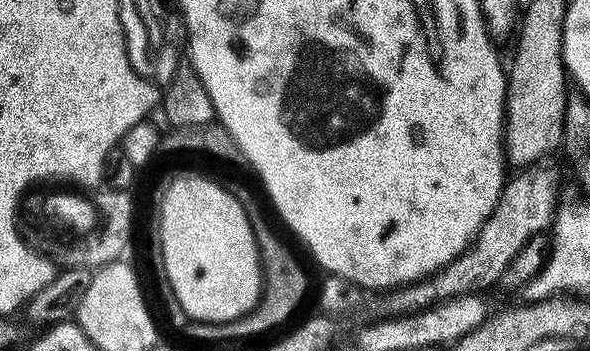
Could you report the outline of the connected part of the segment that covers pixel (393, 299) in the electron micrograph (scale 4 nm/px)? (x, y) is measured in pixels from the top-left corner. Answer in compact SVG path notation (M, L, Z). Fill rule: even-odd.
M546 166L523 168L514 174L518 176L511 175L492 214L474 237L474 243L469 244L451 264L435 272L433 276L415 280L412 284L383 295L386 297L378 304L381 315L386 318L416 315L434 304L443 304L445 300L457 296L482 294L485 293L485 288L497 285L512 258L516 258L516 254L524 250L532 237L543 235L554 223L554 214L560 203L558 172L554 168L542 167Z

